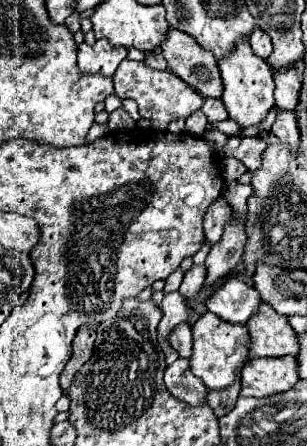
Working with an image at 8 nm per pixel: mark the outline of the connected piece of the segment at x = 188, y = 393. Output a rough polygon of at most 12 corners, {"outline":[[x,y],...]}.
{"outline":[[187,358],[167,366],[165,386],[193,406],[207,404],[209,388]]}

